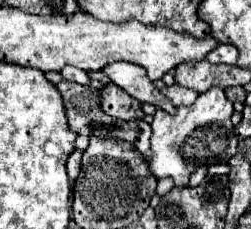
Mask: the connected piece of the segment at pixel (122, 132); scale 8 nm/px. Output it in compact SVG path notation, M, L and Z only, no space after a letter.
M61 80L57 84L57 90L63 96L63 104L65 104L65 112L67 112L67 120L69 120L69 128L75 134L85 134L85 136L99 136L99 138L117 138L117 140L127 140L131 142L143 156L145 152L149 152L149 136L151 136L151 128L145 120L117 120L113 116L109 116L107 112L101 110L101 94L97 88L91 86L81 86L81 84L71 84Z

